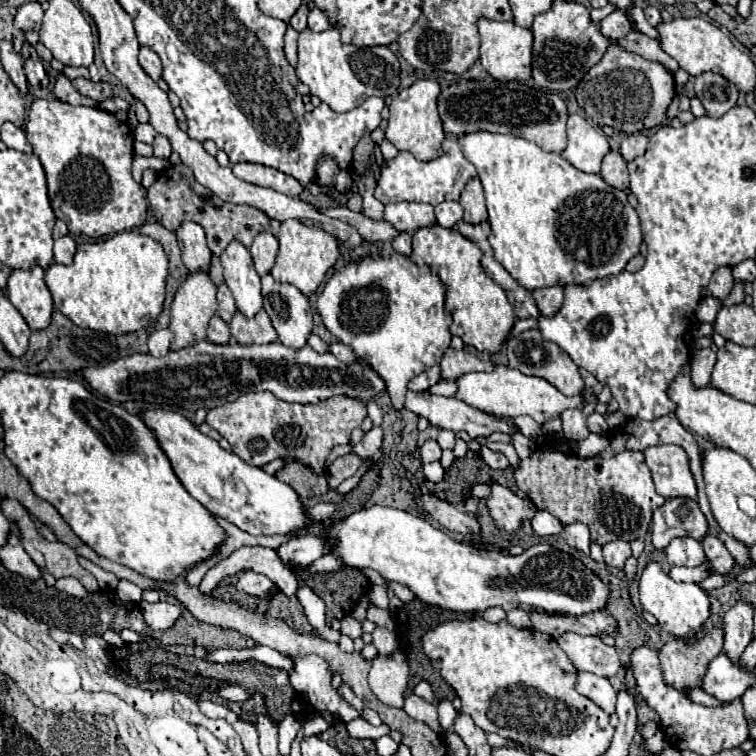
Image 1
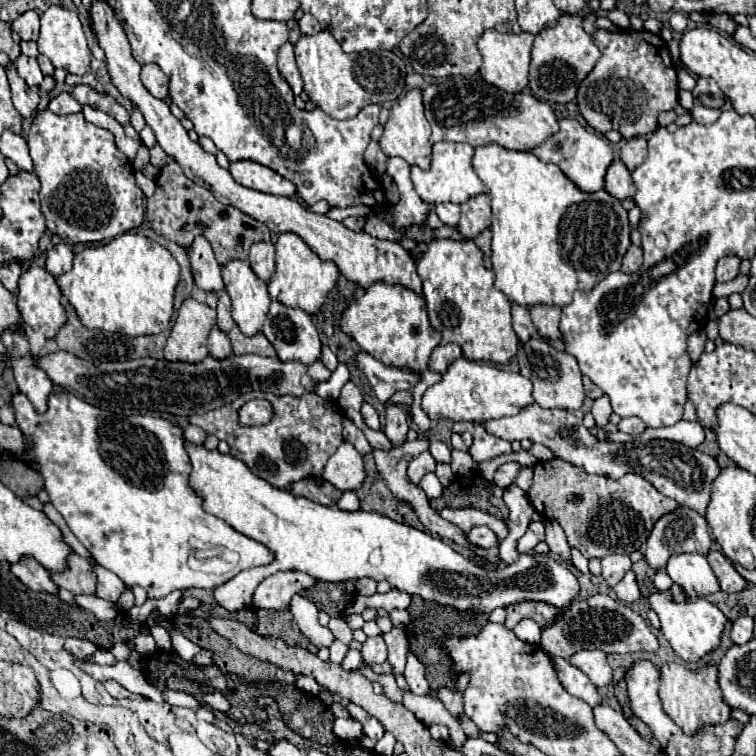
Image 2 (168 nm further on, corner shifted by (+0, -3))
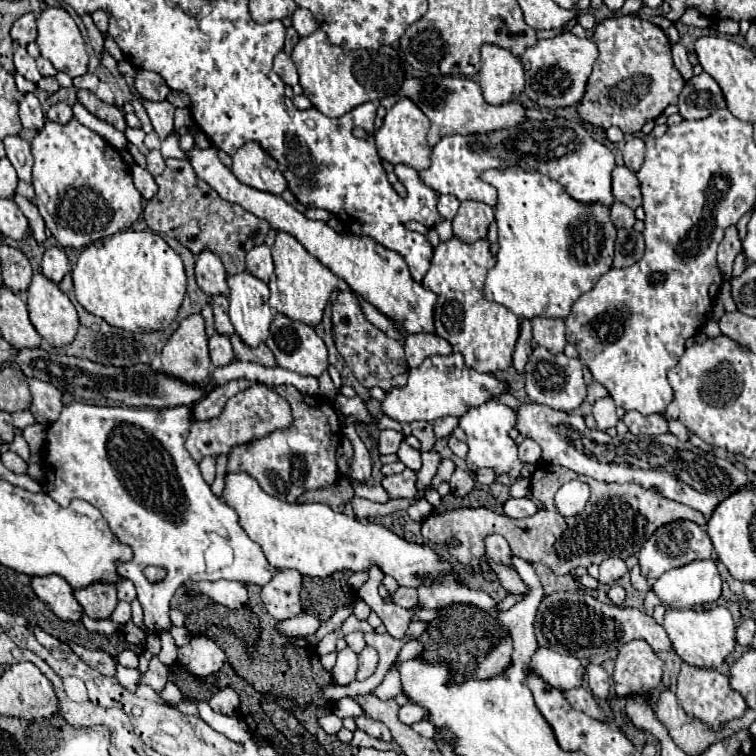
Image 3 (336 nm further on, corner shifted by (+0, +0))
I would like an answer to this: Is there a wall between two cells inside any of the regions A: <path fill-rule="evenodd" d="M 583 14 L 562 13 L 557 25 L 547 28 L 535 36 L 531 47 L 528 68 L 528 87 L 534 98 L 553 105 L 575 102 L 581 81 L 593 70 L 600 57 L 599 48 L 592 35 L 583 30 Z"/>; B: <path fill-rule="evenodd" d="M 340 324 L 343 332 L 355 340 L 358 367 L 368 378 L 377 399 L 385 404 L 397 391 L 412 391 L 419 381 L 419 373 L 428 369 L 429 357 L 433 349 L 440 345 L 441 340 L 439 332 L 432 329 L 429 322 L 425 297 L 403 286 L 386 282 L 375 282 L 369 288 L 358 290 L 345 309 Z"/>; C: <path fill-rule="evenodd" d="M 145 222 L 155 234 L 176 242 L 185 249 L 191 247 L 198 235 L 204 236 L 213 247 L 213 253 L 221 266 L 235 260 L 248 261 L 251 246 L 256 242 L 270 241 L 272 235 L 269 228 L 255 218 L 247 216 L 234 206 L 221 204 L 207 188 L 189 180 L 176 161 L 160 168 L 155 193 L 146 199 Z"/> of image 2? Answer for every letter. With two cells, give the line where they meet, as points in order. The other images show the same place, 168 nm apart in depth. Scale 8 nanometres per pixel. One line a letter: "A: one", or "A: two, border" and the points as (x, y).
A: one
B: two, border (358, 350), (372, 355), (387, 365), (407, 368), (418, 373)
C: one

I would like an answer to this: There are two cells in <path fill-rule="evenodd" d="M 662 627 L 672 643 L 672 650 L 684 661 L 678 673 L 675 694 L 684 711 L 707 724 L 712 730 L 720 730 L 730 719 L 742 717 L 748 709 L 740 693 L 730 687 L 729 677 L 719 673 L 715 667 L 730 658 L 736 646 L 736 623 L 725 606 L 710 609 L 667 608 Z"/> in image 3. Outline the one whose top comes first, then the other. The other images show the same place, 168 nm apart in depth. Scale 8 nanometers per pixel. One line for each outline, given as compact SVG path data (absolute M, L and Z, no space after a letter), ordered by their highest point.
M713 606L710 609L697 610L694 608L667 608L662 627L667 632L672 643L672 650L689 666L702 669L715 668L730 658L736 646L736 623L732 613L725 606Z
M682 664L682 669L678 674L675 694L681 702L681 706L688 715L700 719L710 729L720 730L724 727L725 722L742 717L748 709L747 703L740 693L730 687L729 677L719 673L715 668L702 669Z

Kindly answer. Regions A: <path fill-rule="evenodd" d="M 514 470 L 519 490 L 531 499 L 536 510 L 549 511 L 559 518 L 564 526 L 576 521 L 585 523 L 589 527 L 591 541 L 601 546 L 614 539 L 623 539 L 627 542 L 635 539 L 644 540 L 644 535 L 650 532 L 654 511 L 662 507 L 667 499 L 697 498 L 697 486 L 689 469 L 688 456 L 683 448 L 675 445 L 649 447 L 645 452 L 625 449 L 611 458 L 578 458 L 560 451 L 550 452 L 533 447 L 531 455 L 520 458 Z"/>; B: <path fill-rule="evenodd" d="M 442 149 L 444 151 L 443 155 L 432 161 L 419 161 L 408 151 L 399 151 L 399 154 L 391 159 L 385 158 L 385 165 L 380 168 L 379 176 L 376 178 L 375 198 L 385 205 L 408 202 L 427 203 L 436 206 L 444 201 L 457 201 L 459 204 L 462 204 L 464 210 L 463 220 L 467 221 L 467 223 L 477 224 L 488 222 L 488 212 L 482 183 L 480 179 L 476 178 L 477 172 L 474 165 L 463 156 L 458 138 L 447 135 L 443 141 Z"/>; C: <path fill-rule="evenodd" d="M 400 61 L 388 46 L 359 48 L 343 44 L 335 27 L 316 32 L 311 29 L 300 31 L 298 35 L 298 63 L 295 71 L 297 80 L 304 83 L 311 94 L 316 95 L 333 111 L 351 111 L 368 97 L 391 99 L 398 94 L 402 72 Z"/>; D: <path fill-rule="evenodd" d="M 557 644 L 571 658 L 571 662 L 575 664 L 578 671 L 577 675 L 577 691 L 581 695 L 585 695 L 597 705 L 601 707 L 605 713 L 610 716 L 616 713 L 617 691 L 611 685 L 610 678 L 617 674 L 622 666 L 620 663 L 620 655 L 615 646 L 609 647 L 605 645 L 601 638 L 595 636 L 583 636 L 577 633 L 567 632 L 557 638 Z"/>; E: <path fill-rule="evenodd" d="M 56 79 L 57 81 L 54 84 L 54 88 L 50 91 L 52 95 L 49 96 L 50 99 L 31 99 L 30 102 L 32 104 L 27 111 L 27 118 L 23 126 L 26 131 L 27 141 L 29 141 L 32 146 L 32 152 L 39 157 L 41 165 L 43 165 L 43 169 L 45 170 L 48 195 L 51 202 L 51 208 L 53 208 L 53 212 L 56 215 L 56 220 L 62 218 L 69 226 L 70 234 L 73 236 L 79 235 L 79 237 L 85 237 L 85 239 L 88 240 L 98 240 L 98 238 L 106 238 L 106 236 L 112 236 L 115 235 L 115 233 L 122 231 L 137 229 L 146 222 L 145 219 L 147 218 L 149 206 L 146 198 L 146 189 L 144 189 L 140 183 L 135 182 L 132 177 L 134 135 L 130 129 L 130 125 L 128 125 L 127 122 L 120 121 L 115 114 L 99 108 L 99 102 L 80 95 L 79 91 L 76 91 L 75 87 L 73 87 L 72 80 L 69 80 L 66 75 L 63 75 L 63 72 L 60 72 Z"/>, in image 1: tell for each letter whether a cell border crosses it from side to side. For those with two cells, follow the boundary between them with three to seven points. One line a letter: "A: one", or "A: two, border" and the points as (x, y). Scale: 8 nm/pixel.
A: two, border (644, 452), (644, 462), (649, 469), (653, 486), (666, 499)
B: two, border (475, 178), (471, 177), (464, 185), (458, 198), (459, 201)
C: one
D: two, border (578, 672), (588, 671), (606, 676), (609, 679)
E: two, border (51, 96), (73, 105), (96, 106), (98, 108)

